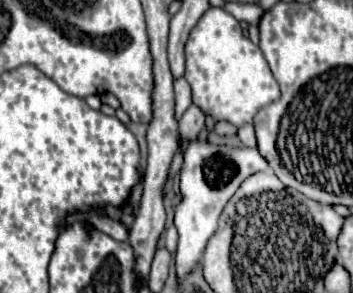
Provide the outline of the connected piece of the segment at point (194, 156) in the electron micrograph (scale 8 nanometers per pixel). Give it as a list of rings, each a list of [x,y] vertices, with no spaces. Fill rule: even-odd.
[[[194,141],[188,145],[186,155],[184,155],[182,173],[180,173],[182,201],[178,203],[176,215],[174,215],[174,225],[180,235],[178,249],[176,249],[178,277],[184,277],[200,261],[208,239],[216,231],[218,217],[220,217],[224,205],[228,203],[228,199],[236,193],[238,185],[246,177],[250,177],[258,171],[264,171],[264,169],[268,169],[268,163],[264,163],[258,149],[250,149],[250,147],[232,149],[232,147],[224,147],[224,145],[210,145],[208,141],[206,143]]]

